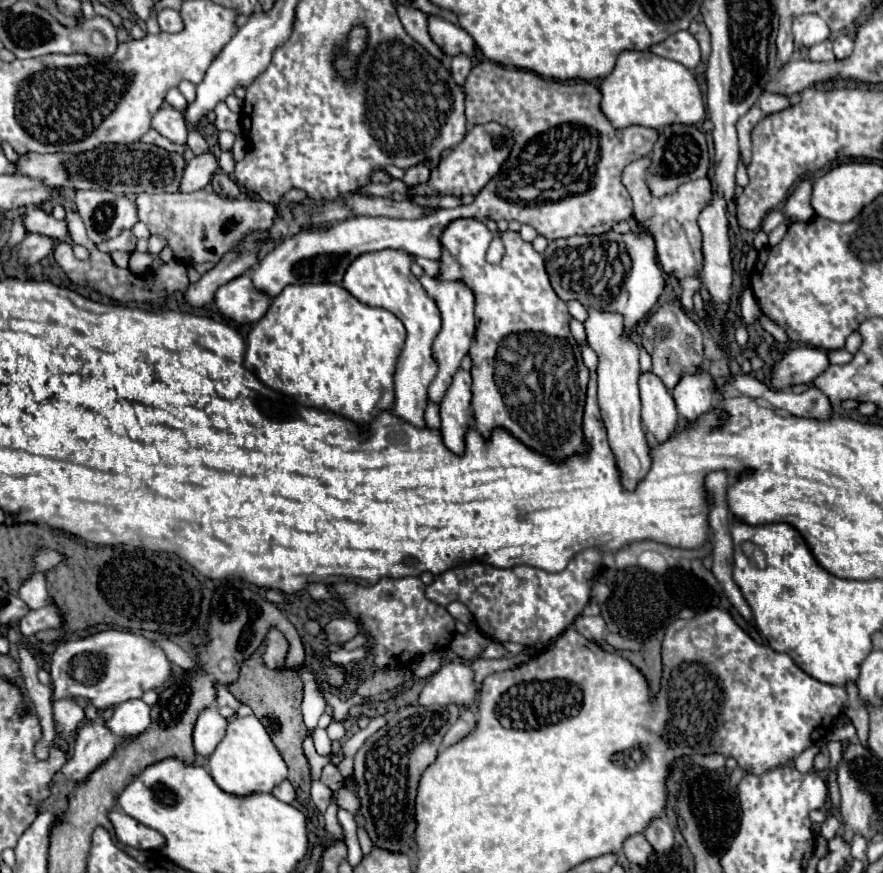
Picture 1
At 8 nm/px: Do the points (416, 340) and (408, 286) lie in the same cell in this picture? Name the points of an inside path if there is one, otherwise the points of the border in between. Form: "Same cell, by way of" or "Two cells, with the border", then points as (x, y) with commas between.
Same cell, by way of (419, 344), (428, 332)

